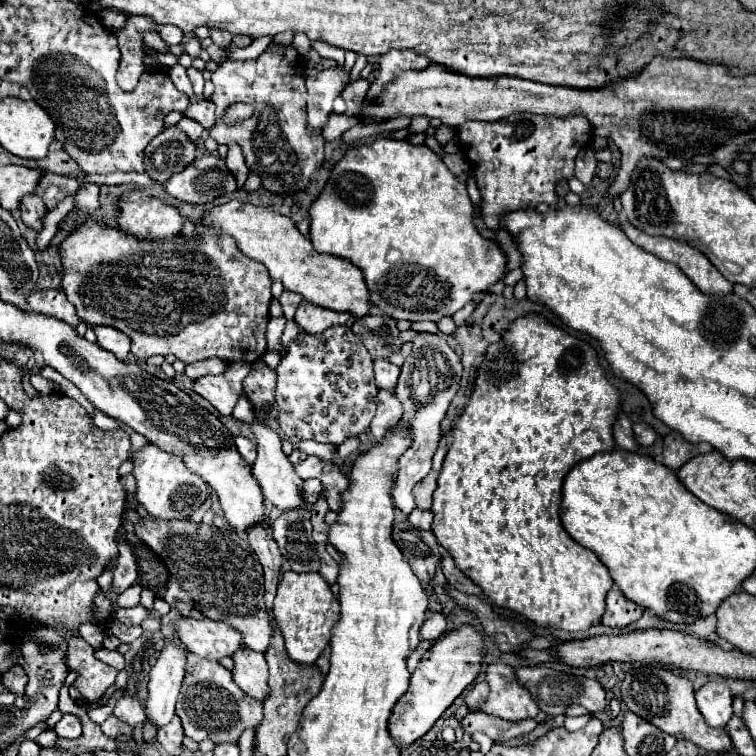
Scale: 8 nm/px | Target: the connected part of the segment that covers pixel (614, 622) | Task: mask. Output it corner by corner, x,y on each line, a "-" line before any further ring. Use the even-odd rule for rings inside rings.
613,585
613,587
615,589
611,589
609,595
607,595
607,609
605,609
605,615
603,615
601,623
607,625
607,627
621,629
621,627
627,627
633,621
637,621
643,615
643,607
633,603
633,601
629,601
617,589
617,585

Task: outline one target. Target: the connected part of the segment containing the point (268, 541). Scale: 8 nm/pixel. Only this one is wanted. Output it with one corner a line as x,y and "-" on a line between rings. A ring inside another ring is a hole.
253,527
245,533
247,543
251,545
251,549
257,553
261,565
263,565
263,587
265,587
265,611
271,613
273,609
273,599
275,599
275,591
277,591
277,583
279,583
279,571
281,571
281,551
277,547
277,543
271,537
271,527

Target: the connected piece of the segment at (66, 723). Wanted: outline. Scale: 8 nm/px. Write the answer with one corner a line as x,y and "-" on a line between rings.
65,715
53,729
55,729
57,737
77,739
81,735
81,721
75,715

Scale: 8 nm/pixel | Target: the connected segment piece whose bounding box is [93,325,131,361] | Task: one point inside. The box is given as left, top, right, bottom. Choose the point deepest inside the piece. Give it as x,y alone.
118,343

